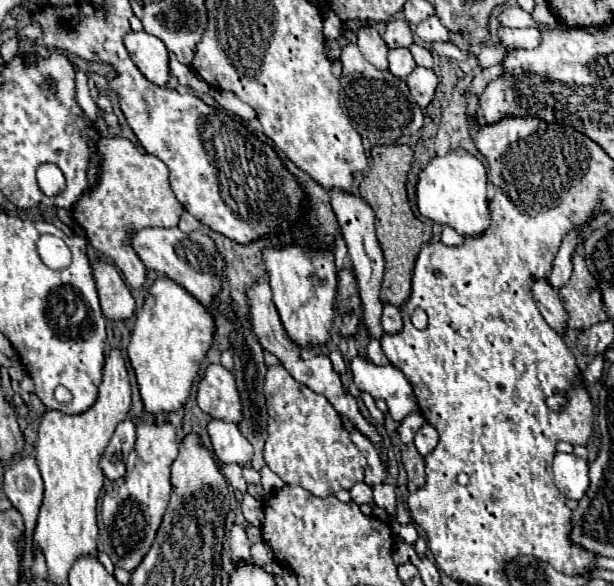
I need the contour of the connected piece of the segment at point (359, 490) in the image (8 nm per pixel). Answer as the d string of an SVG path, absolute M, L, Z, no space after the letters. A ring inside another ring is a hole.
M358 482L350 488L350 496L356 504L374 504L374 498L372 498L372 488L366 486L366 482Z

